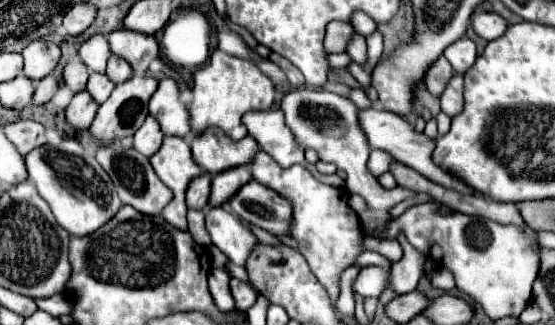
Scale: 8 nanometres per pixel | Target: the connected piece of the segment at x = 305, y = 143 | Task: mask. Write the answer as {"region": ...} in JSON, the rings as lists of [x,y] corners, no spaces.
{"region":[[[293,89],[281,99],[279,107],[285,113],[285,121],[297,137],[297,143],[303,149],[315,149],[321,161],[335,163],[339,169],[343,169],[347,173],[347,191],[357,191],[367,201],[367,211],[359,215],[363,229],[381,229],[389,221],[389,209],[395,203],[407,197],[415,197],[415,193],[411,193],[409,189],[383,189],[379,181],[369,173],[369,143],[363,129],[359,127],[359,107],[349,97],[341,97],[331,91]]]}

